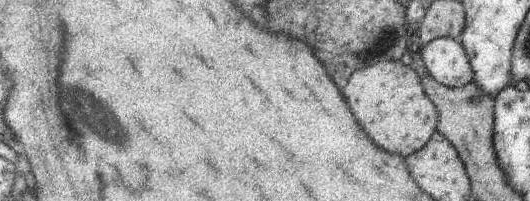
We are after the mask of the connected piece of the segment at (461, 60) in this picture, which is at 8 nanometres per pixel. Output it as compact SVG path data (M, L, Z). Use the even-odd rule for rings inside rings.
M441 37L423 48L423 60L431 75L450 87L471 83L475 72L467 50L453 37Z

